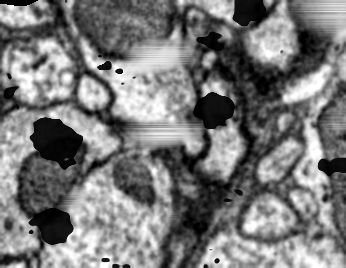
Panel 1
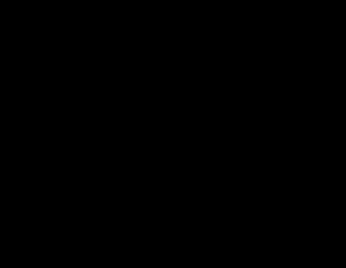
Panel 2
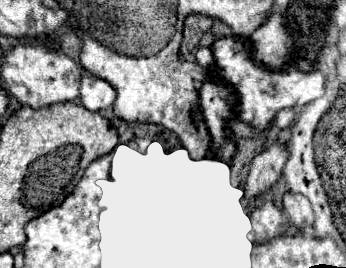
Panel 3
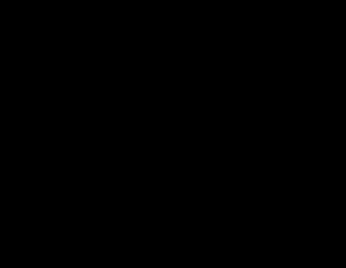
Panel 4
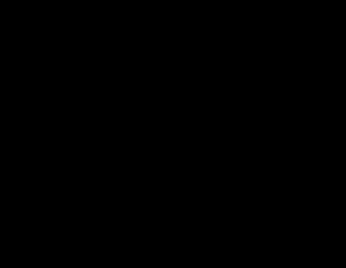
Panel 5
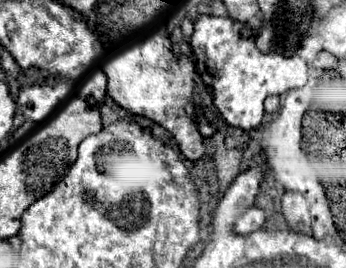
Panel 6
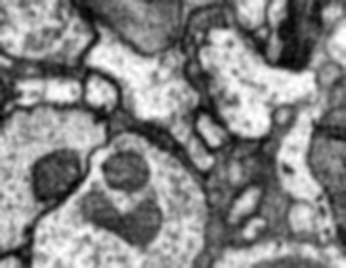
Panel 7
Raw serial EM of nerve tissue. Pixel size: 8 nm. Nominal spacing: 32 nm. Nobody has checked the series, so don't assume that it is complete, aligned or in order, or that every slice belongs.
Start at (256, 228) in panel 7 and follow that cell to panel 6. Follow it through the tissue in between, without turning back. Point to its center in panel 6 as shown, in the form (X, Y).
(254, 219)

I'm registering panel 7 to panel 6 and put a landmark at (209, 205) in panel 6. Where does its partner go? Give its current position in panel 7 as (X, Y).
(216, 213)

